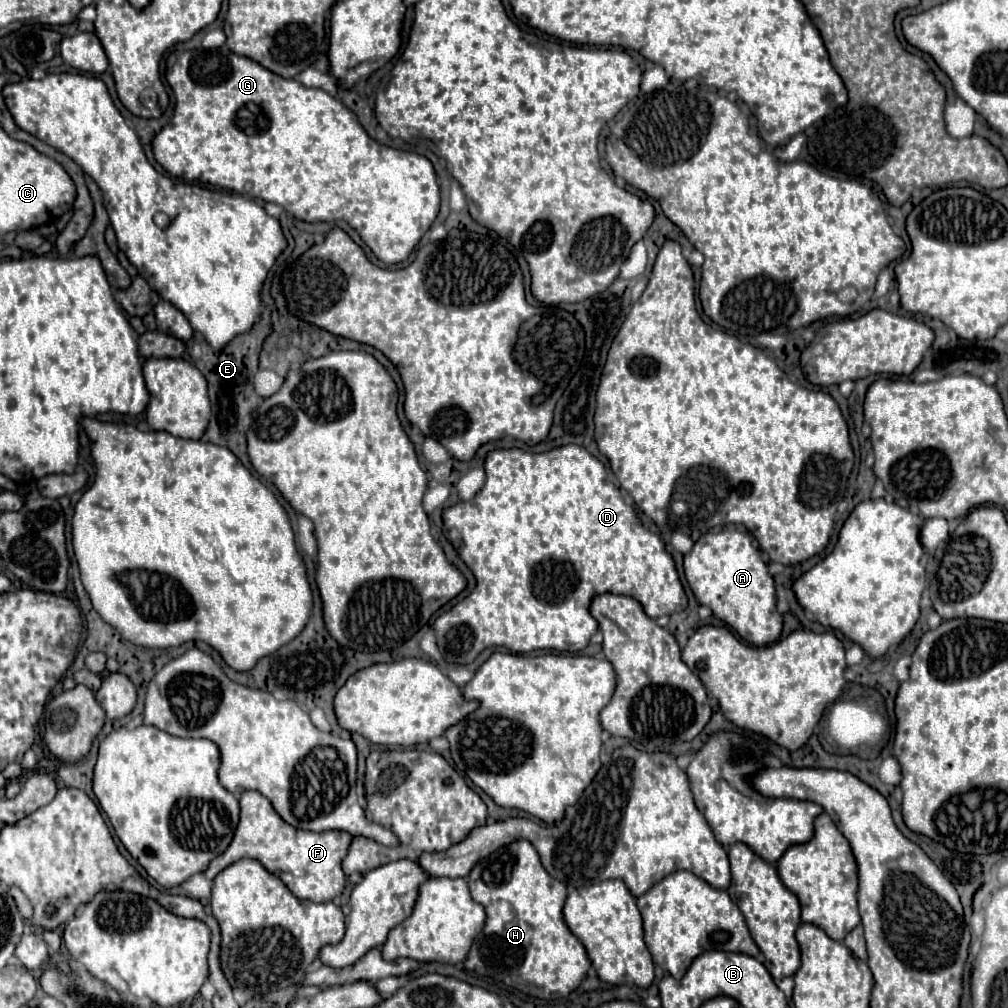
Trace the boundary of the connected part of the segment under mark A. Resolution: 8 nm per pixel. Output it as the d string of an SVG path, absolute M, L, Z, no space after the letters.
M720 531L720 533L706 533L702 535L692 551L684 555L684 575L688 579L688 585L700 605L706 605L712 609L712 613L728 623L746 643L750 645L770 645L778 641L782 633L782 615L776 611L776 593L774 593L774 581L768 575L768 567L762 561L760 553L752 547L750 535L742 531Z

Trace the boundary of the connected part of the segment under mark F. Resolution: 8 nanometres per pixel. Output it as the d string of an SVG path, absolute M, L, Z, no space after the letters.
M244 791L240 797L240 821L234 833L234 841L228 845L226 853L214 857L206 871L202 873L206 879L214 879L224 867L232 865L238 859L256 859L278 877L298 899L308 899L314 903L332 901L342 893L346 885L346 877L342 871L342 859L352 841L350 833L344 831L322 831L312 833L304 829L296 829L280 819L274 811L272 803L260 795L258 791Z

